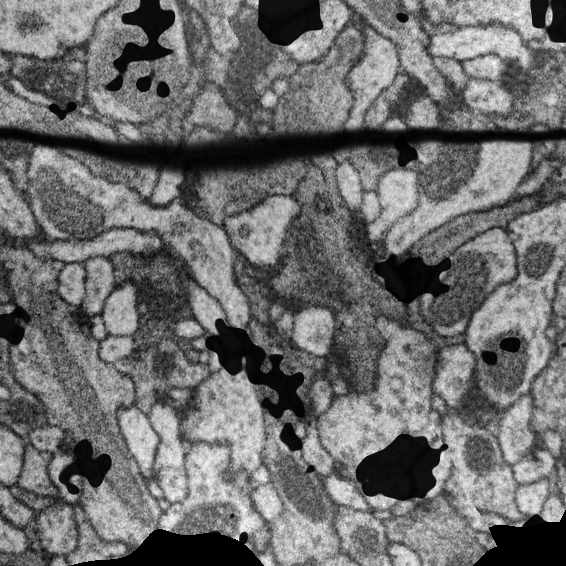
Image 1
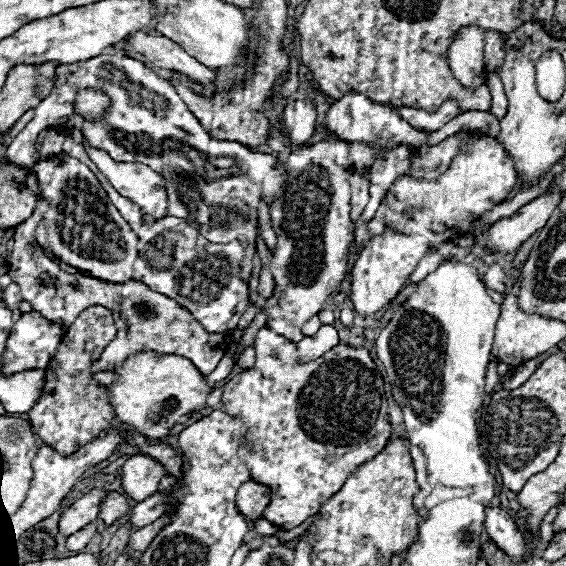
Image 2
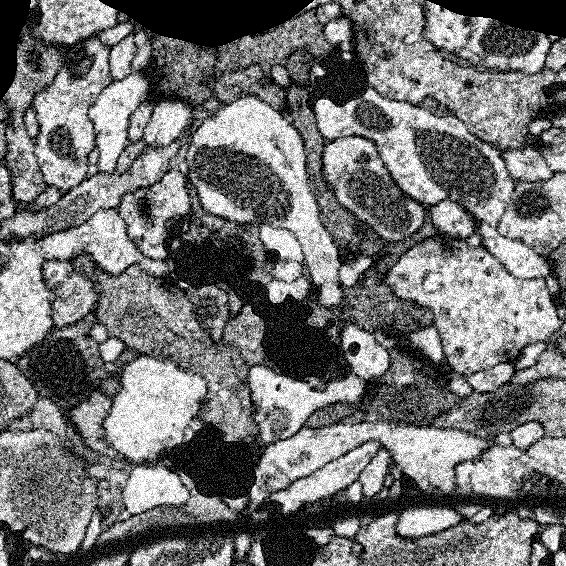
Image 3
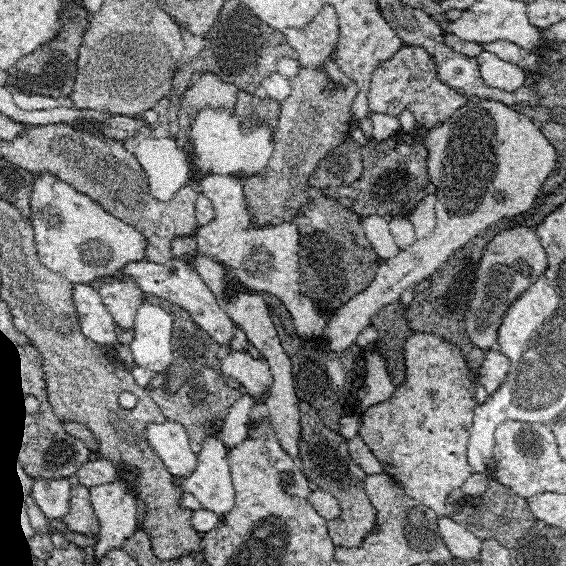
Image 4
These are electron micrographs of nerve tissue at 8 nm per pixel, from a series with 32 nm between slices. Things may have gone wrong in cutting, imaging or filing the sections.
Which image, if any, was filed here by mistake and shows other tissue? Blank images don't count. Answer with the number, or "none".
2

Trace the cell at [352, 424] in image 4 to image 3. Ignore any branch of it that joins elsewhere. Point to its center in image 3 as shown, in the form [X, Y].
[460, 386]

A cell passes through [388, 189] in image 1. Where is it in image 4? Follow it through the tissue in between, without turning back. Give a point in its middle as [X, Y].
[424, 219]

